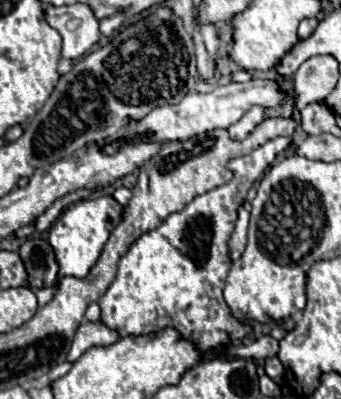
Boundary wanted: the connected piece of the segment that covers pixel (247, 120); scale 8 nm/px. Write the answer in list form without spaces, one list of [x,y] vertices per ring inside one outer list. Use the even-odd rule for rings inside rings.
[[[253,106],[239,122],[231,124],[231,126],[227,128],[227,132],[229,132],[229,136],[231,136],[233,140],[245,140],[245,138],[253,132],[253,128],[255,128],[257,124],[261,124],[261,120],[265,120],[263,108]]]

